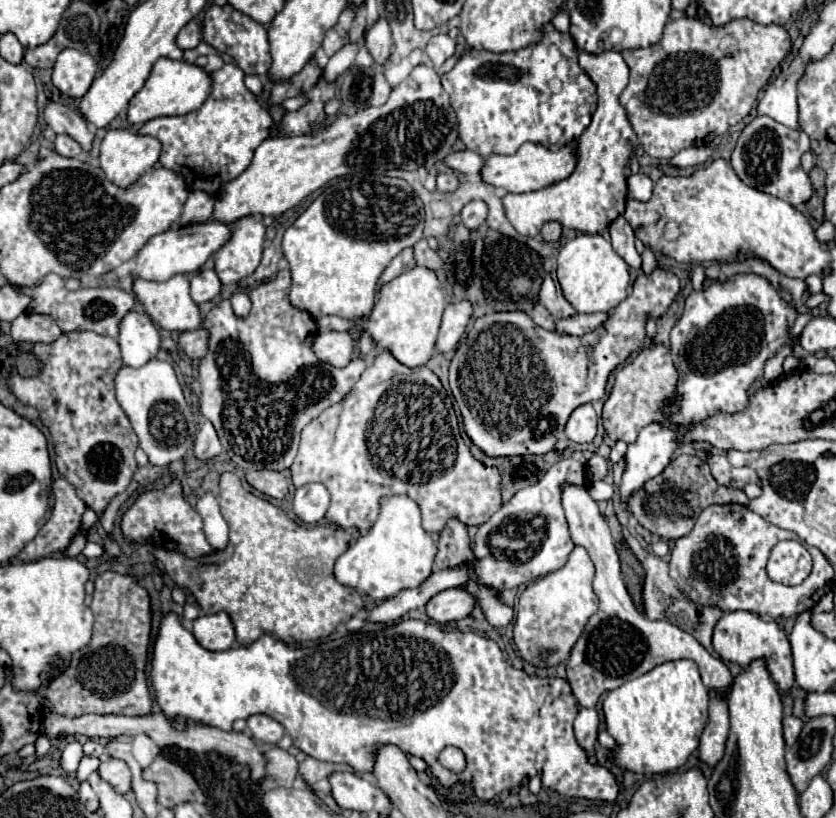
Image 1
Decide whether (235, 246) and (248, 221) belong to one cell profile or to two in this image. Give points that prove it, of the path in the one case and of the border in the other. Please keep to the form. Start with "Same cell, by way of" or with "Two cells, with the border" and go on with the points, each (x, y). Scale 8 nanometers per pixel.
Same cell, by way of (241, 234)

